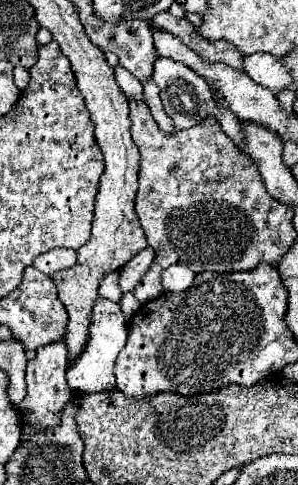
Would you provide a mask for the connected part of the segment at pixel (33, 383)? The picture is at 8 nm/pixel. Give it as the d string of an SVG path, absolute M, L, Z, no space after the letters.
M55 341L55 343L49 343L45 347L39 347L35 351L35 357L27 363L27 371L25 371L27 397L23 399L21 407L29 409L23 413L31 413L31 417L23 417L23 419L31 427L27 427L27 433L23 433L25 441L35 431L41 431L47 427L53 429L59 425L61 409L73 399L73 391L67 387L67 381L65 381L65 371L67 371L67 345L63 341Z

